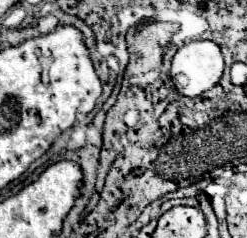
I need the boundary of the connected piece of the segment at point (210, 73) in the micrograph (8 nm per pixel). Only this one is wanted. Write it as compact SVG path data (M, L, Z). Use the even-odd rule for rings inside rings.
M191 41L177 49L171 79L185 97L199 97L215 87L223 75L223 55L213 41Z

